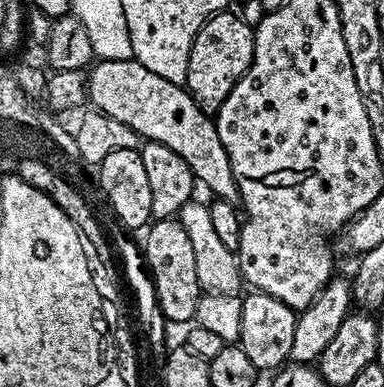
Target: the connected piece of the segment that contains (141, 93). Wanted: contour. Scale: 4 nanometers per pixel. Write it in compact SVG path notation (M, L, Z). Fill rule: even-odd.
M131 59L102 60L89 71L88 102L95 111L126 124L139 139L164 144L164 148L172 148L172 152L181 158L188 156L188 168L192 168L201 185L203 182L214 193L215 199L232 203L239 201L230 157L218 135L215 119L198 107L185 85L172 84L172 80L148 72L144 64Z

